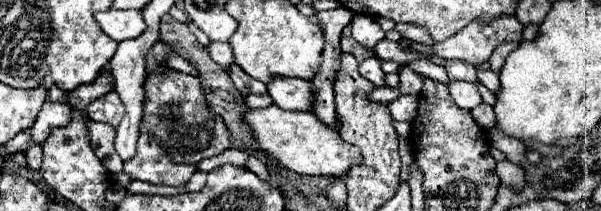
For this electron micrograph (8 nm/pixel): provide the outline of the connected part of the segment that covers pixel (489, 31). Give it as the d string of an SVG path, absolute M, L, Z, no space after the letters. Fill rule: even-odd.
M516 16L496 18L496 22L476 22L468 24L464 30L456 32L452 38L436 44L436 56L448 60L464 60L472 66L488 62L492 50L502 42L522 42L520 20Z

